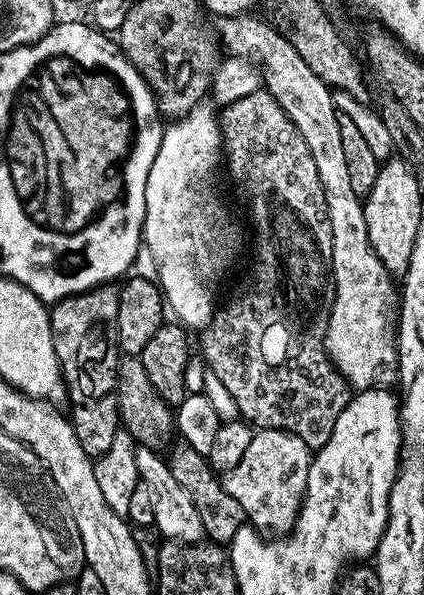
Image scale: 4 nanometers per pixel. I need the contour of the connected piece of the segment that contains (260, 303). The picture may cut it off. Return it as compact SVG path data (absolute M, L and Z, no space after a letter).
M259 88L253 94L244 95L230 105L224 106L219 113L221 140L223 142L223 161L229 164L229 177L241 188L245 201L249 204L249 217L253 220L253 282L238 295L234 301L229 301L225 309L218 308L212 321L205 326L201 337L201 353L205 356L208 372L213 373L231 391L231 399L235 399L238 414L257 429L282 429L293 433L311 451L316 451L331 439L335 431L335 419L347 407L351 396L351 386L342 377L341 372L329 359L327 352L327 290L331 285L331 262L333 260L333 240L331 239L331 223L327 213L327 203L323 195L323 183L319 183L319 171L315 171L315 159L311 159L311 151L307 151L307 143L303 143L303 135L291 123L291 119L279 107L279 103L264 88Z

